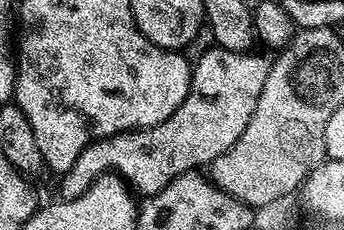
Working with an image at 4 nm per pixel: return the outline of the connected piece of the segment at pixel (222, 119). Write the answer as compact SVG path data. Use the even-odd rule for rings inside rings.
M215 45L209 48L209 51L201 53L200 60L195 60L192 68L192 87L188 90L186 101L182 101L179 109L170 113L166 121L153 127L123 131L105 139L95 139L90 145L86 145L86 149L78 153L74 165L70 165L70 169L59 176L61 200L82 197L82 193L86 193L86 189L90 189L90 185L94 185L98 177L109 173L119 175L137 196L156 195L162 189L166 189L166 185L170 185L174 177L184 175L188 171L207 168L215 159L222 157L222 153L226 153L226 149L230 149L230 145L234 145L238 137L242 137L258 105L262 85L268 76L269 60L267 58L264 60L262 56L256 55L257 53L231 51Z

